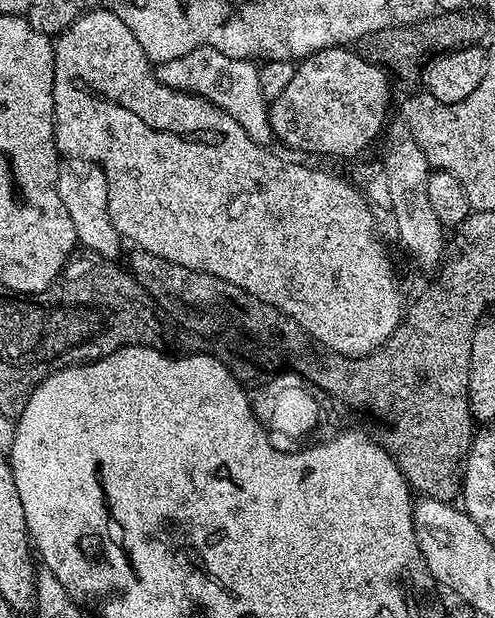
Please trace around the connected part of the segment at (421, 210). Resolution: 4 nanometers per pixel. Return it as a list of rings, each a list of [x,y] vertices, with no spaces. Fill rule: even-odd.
[[[404,131],[393,132],[389,136],[389,145],[385,148],[385,194],[387,205],[393,211],[393,224],[397,227],[397,236],[401,244],[417,259],[421,268],[436,269],[440,265],[447,247],[447,232],[435,218],[431,202],[427,199],[427,178],[431,169],[427,158],[414,140]]]

